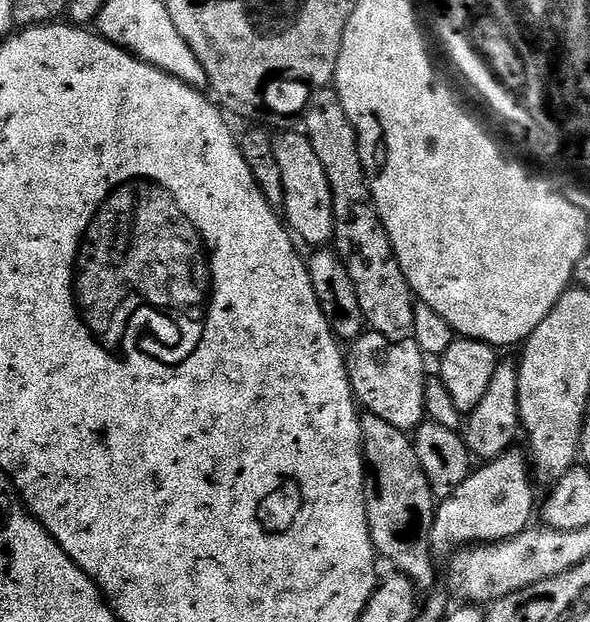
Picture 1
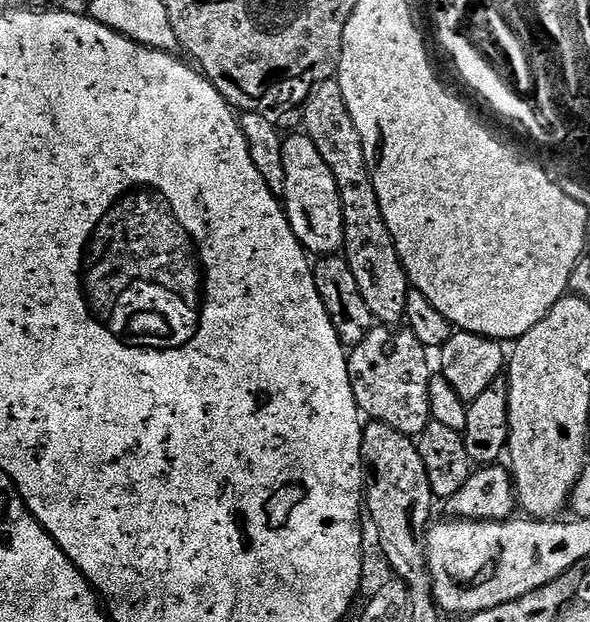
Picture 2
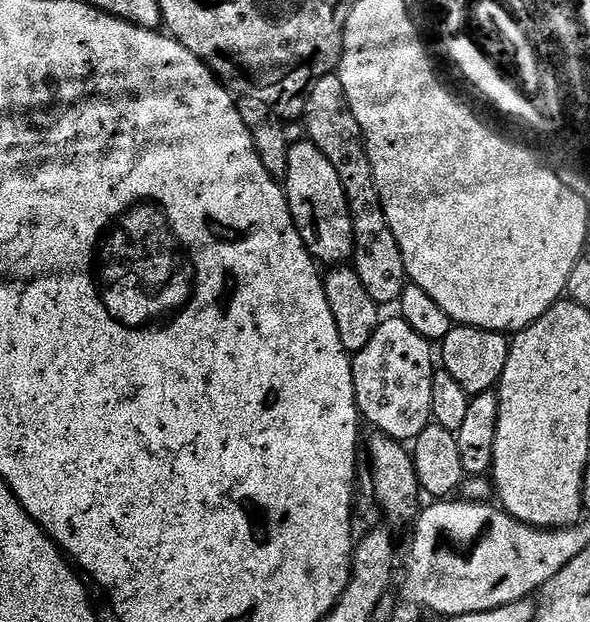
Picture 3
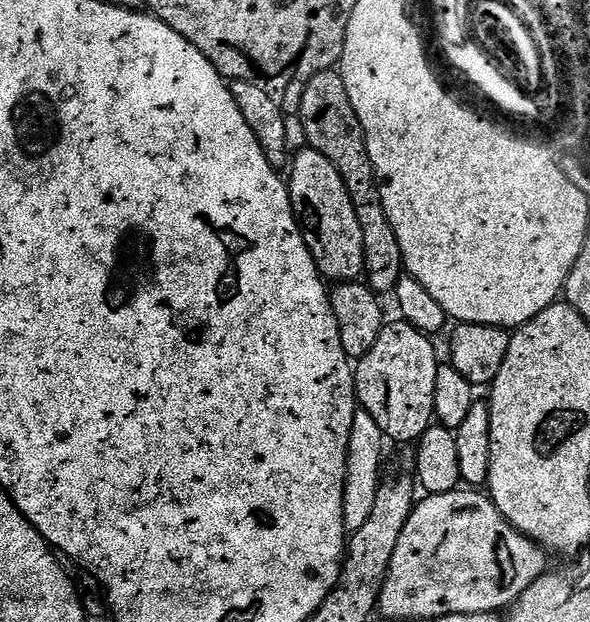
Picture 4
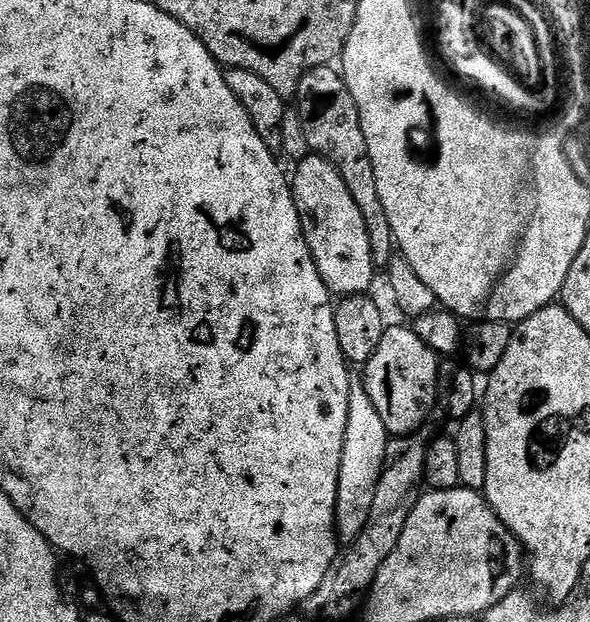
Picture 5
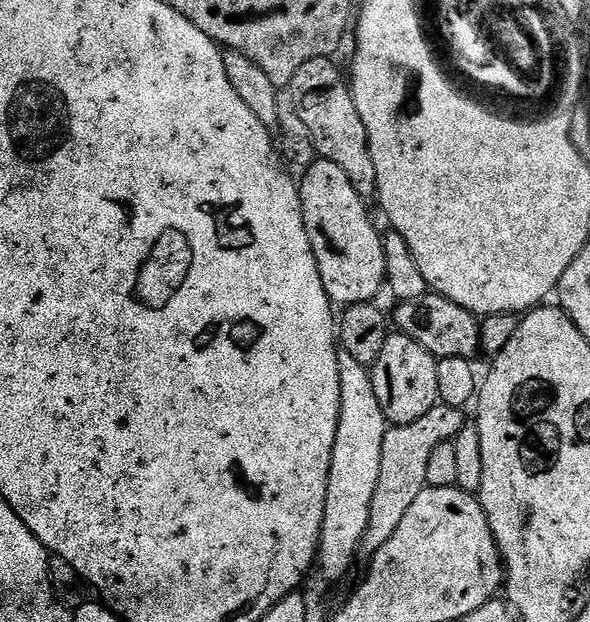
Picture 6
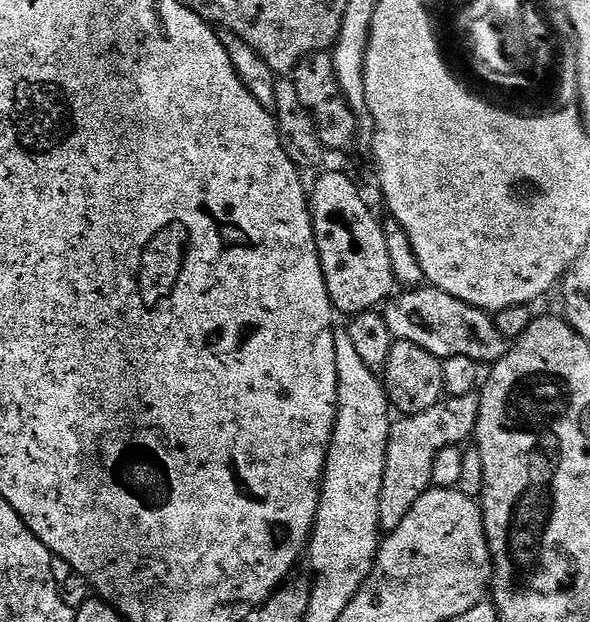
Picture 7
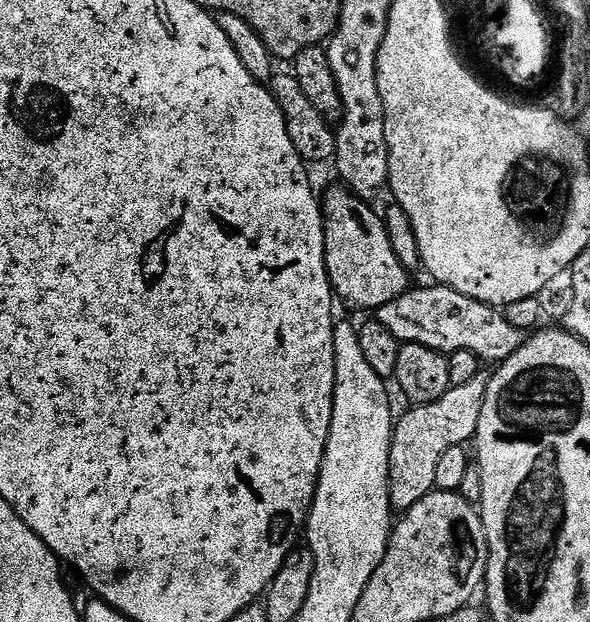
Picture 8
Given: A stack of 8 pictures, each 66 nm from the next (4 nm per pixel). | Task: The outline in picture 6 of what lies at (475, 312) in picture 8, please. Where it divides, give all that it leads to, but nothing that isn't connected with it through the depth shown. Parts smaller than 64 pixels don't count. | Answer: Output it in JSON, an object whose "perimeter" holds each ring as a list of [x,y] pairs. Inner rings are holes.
{"perimeter":[[[429,294],[420,300],[397,303],[394,324],[403,336],[414,338],[418,346],[426,346],[430,354],[440,360],[446,358],[466,358],[472,360],[475,352],[482,348],[480,320],[470,310],[458,306],[458,302],[450,302],[450,298]]]}

